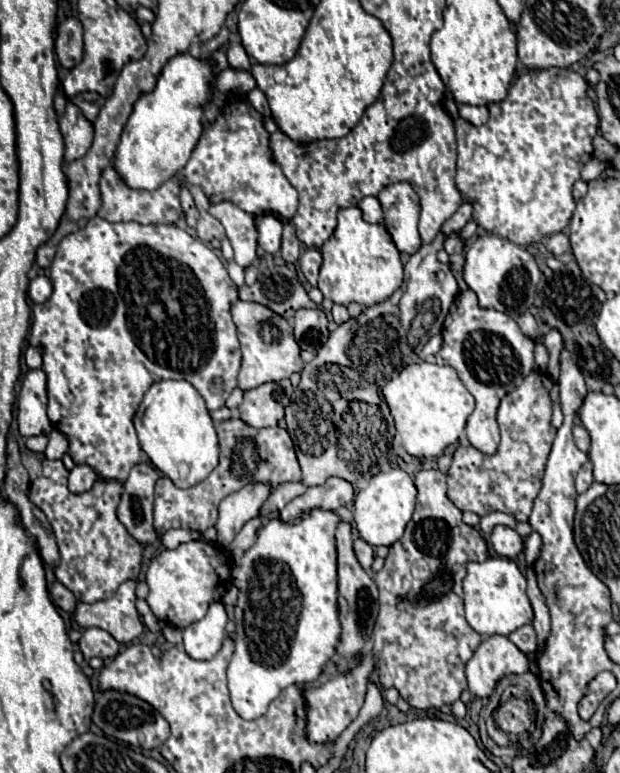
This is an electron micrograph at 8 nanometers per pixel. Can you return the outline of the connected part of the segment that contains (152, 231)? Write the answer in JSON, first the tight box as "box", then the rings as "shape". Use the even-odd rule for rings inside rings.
{"box":[28,217,240,483],"shape":[[[92,217],[80,231],[64,237],[58,245],[56,257],[50,265],[50,281],[54,287],[54,293],[50,295],[48,301],[44,301],[42,305],[34,305],[32,313],[32,329],[28,335],[28,343],[32,347],[42,347],[42,371],[46,373],[46,393],[48,393],[48,417],[52,421],[52,425],[62,431],[68,441],[70,441],[70,457],[74,459],[74,463],[88,463],[90,467],[94,467],[98,471],[98,477],[102,479],[116,479],[120,483],[124,483],[128,479],[130,469],[142,461],[142,449],[140,449],[140,441],[136,437],[136,429],[132,423],[132,417],[138,411],[140,399],[144,397],[144,391],[148,391],[148,387],[154,381],[160,379],[186,379],[188,383],[192,383],[196,387],[196,391],[204,397],[208,409],[220,409],[224,407],[228,395],[232,393],[232,389],[236,387],[236,377],[238,377],[238,369],[240,369],[240,343],[236,337],[236,325],[232,321],[232,313],[230,313],[230,305],[232,301],[238,299],[236,293],[236,285],[232,283],[232,279],[228,277],[228,271],[224,267],[224,263],[216,257],[216,253],[206,247],[202,241],[190,237],[184,229],[178,229],[176,225],[140,225],[134,221],[128,223],[110,223],[102,217]]]}

